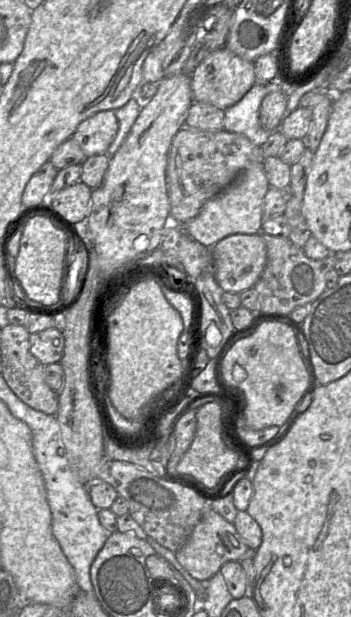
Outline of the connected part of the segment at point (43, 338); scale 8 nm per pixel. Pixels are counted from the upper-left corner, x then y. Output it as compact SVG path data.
M49 328L32 333L29 337L30 352L43 365L60 363L65 340L59 329Z

